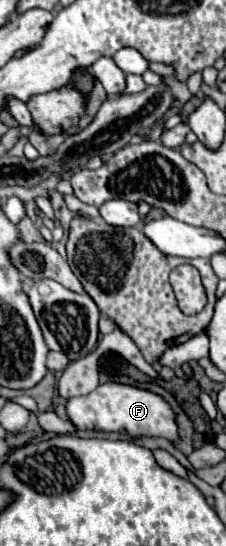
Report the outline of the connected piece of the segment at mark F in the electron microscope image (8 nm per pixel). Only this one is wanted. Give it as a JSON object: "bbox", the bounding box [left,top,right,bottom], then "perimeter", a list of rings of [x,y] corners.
{"bbox":[65,383,177,441],"perimeter":[[[103,383],[95,391],[83,397],[71,397],[65,405],[67,417],[79,429],[99,429],[99,431],[127,431],[133,437],[165,437],[169,441],[177,441],[177,425],[175,413],[159,395],[151,391],[143,391],[131,385],[119,383]]]}

